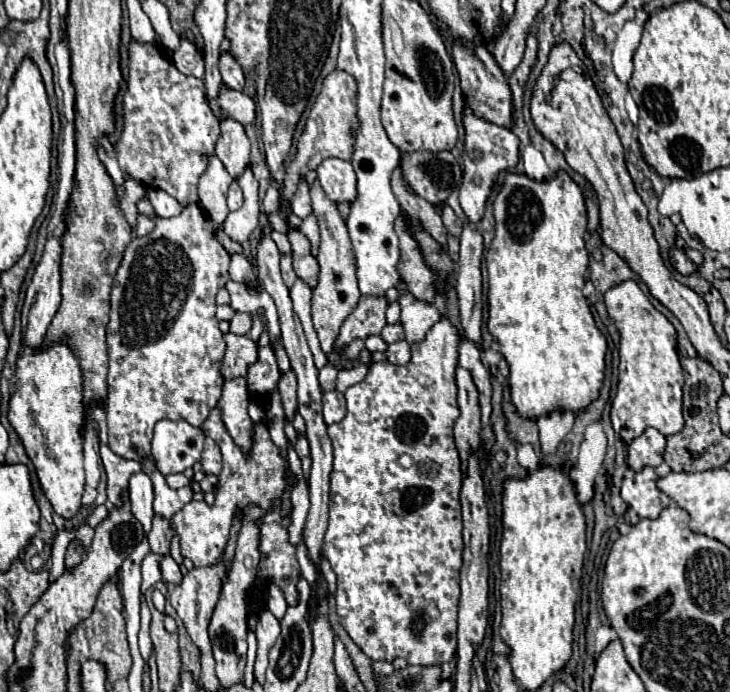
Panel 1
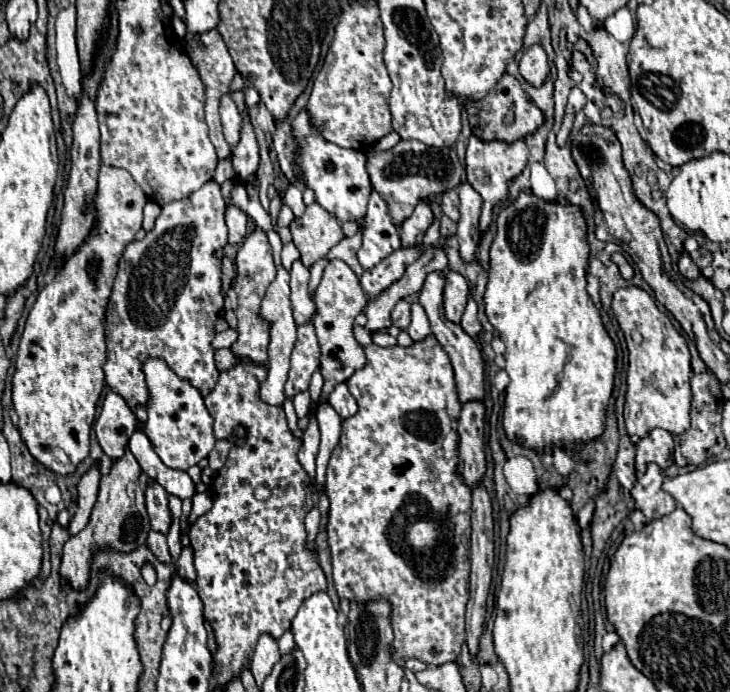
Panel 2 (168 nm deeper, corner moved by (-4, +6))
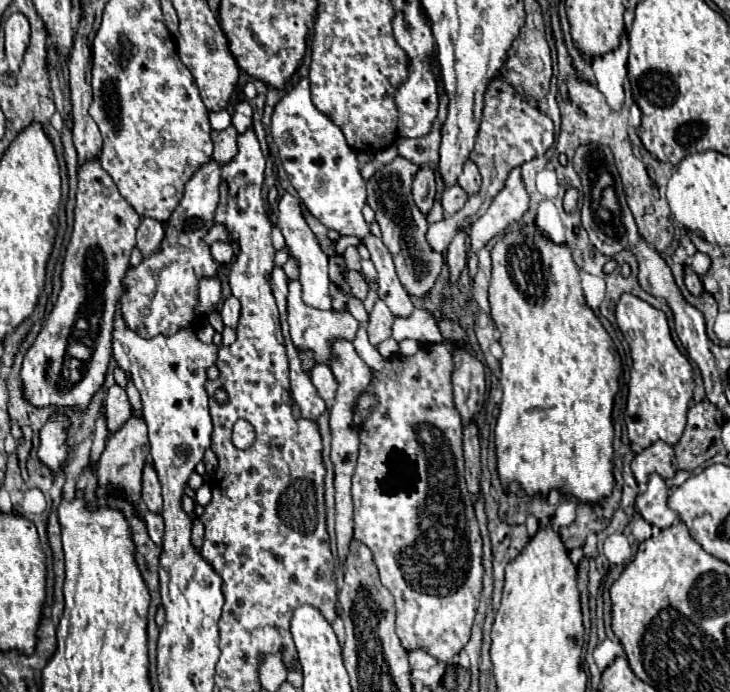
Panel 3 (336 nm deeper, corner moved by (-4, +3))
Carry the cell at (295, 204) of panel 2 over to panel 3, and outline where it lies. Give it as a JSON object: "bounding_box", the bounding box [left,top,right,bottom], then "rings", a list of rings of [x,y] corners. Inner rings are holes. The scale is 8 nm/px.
{"bounding_box":[276,194,332,310],"rings":[[[284,194],[280,198],[280,206],[278,206],[278,222],[276,226],[280,228],[280,232],[286,238],[286,246],[290,252],[290,258],[296,260],[298,264],[298,282],[302,284],[302,300],[318,310],[332,310],[332,300],[330,300],[330,278],[328,278],[328,256],[320,250],[320,244],[314,236],[314,232],[308,228],[302,212],[300,212],[300,200],[292,194]]]}

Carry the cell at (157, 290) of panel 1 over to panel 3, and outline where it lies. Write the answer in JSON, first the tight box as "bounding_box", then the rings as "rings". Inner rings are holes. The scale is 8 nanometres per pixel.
{"bounding_box":[120,160,220,338],"rings":[[[216,160],[206,162],[184,188],[184,198],[172,212],[166,226],[160,252],[142,260],[136,268],[130,268],[124,278],[124,292],[120,296],[122,314],[132,330],[144,338],[156,334],[174,334],[180,326],[188,326],[194,320],[194,306],[198,302],[196,286],[202,276],[216,274],[216,262],[210,256],[210,246],[202,242],[202,236],[214,226],[214,210],[218,206],[220,166]]]}

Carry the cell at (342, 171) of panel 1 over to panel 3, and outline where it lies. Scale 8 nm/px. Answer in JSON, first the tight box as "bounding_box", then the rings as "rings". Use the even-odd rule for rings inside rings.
{"bounding_box":[272,78,414,316],"rings":[[[300,78],[274,106],[272,138],[278,146],[282,166],[288,174],[290,184],[296,188],[300,200],[306,208],[328,228],[338,232],[340,236],[356,236],[368,248],[370,260],[378,272],[378,298],[386,302],[392,314],[408,316],[414,306],[398,276],[394,272],[394,262],[388,248],[370,232],[370,226],[364,222],[362,206],[366,202],[366,182],[360,176],[360,164],[356,160],[356,152],[346,144],[342,130],[322,114],[310,98],[310,82],[308,78]]]}

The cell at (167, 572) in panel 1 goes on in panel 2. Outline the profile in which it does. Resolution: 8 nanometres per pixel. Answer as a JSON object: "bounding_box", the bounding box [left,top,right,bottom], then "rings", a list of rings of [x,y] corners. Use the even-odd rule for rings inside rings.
{"bounding_box":[148,531,172,563],"rings":[[[150,531],[148,535],[148,547],[150,551],[162,561],[162,563],[172,563],[172,555],[168,551],[168,545],[166,545],[166,535],[158,533],[158,531]]]}

